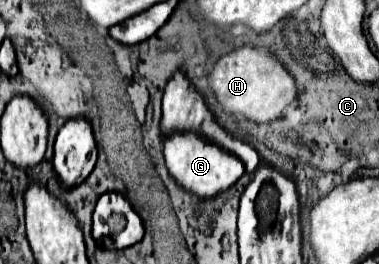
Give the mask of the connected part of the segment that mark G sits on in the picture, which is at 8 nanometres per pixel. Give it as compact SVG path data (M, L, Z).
M175 131L173 135L167 135L165 163L173 179L201 199L213 199L217 193L229 189L245 173L245 165L241 163L241 159L229 155L223 147L203 139L203 135L193 131Z

